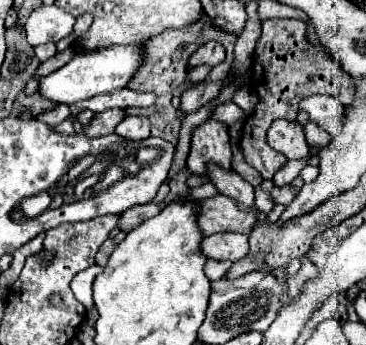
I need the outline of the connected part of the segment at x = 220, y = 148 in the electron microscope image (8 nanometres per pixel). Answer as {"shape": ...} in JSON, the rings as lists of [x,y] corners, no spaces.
{"shape":[[[208,119],[192,133],[192,147],[188,155],[188,171],[196,175],[206,173],[206,163],[214,161],[230,169],[230,135],[228,125],[218,119]]]}

